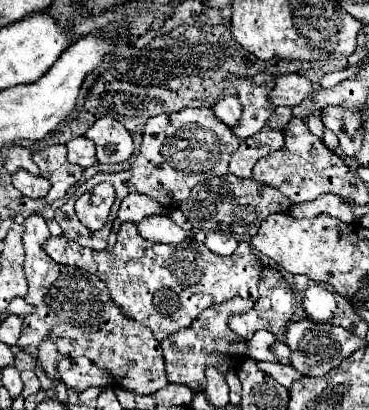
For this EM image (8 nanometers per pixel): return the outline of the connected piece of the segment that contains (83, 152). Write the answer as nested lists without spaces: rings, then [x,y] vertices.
[[[79,137],[79,139],[71,139],[67,143],[67,149],[69,149],[69,155],[67,155],[67,161],[69,163],[77,163],[79,167],[83,169],[89,169],[97,163],[97,157],[95,157],[95,145],[93,141],[89,141],[87,137]]]

